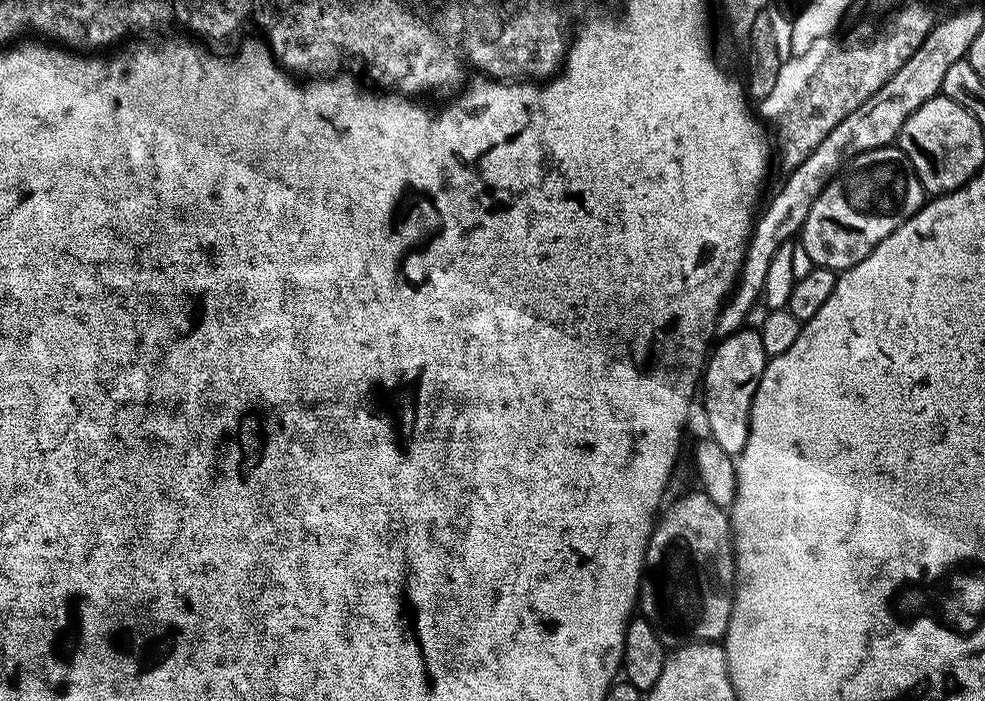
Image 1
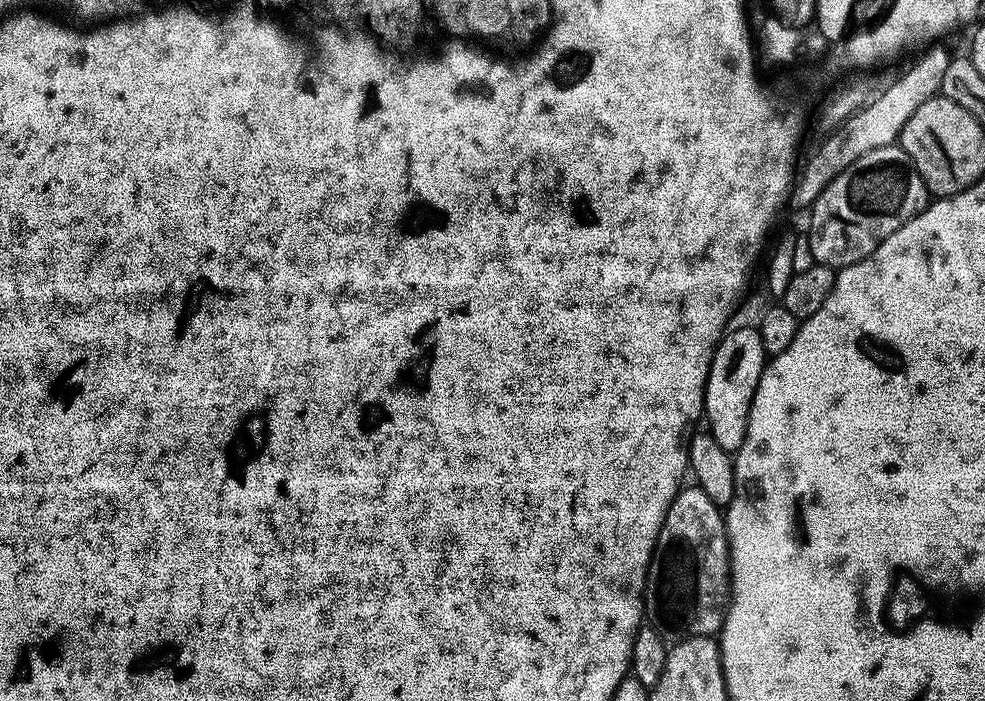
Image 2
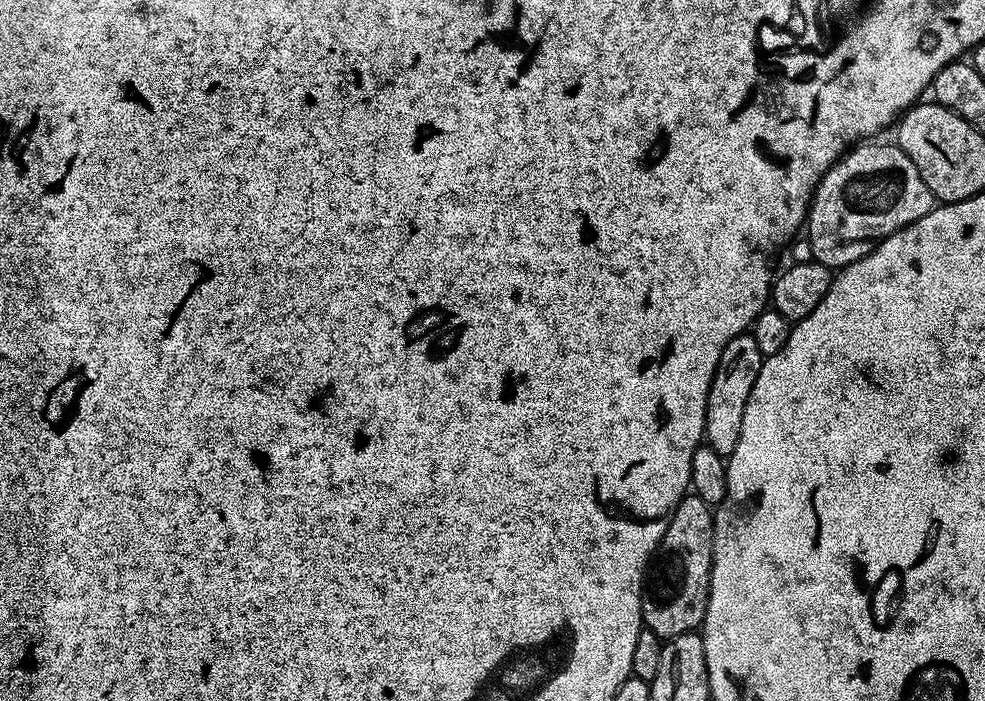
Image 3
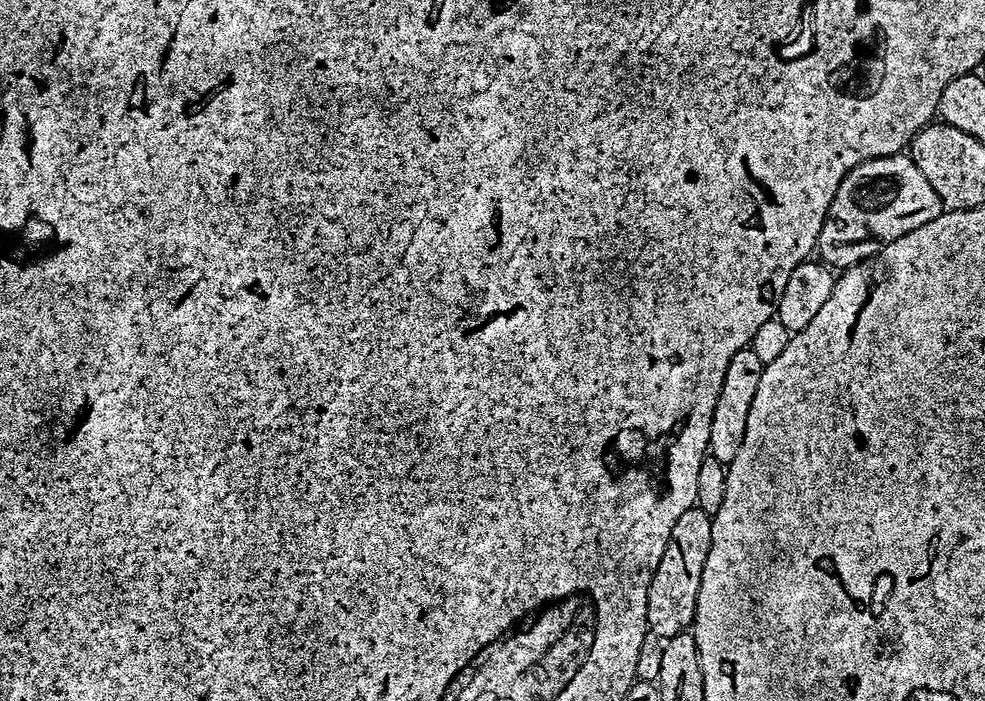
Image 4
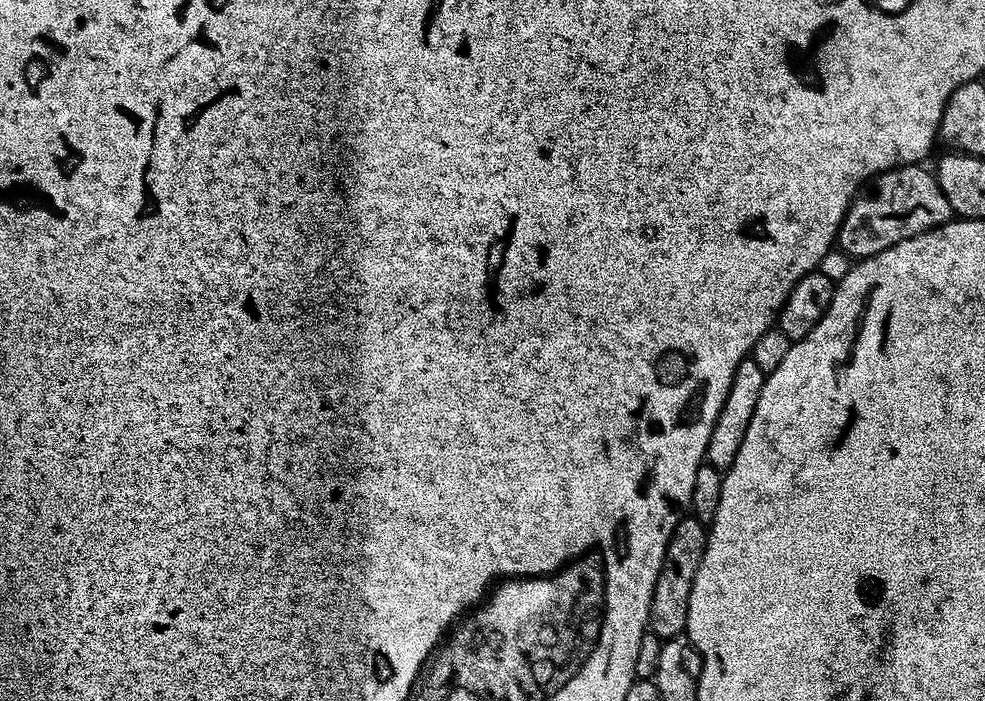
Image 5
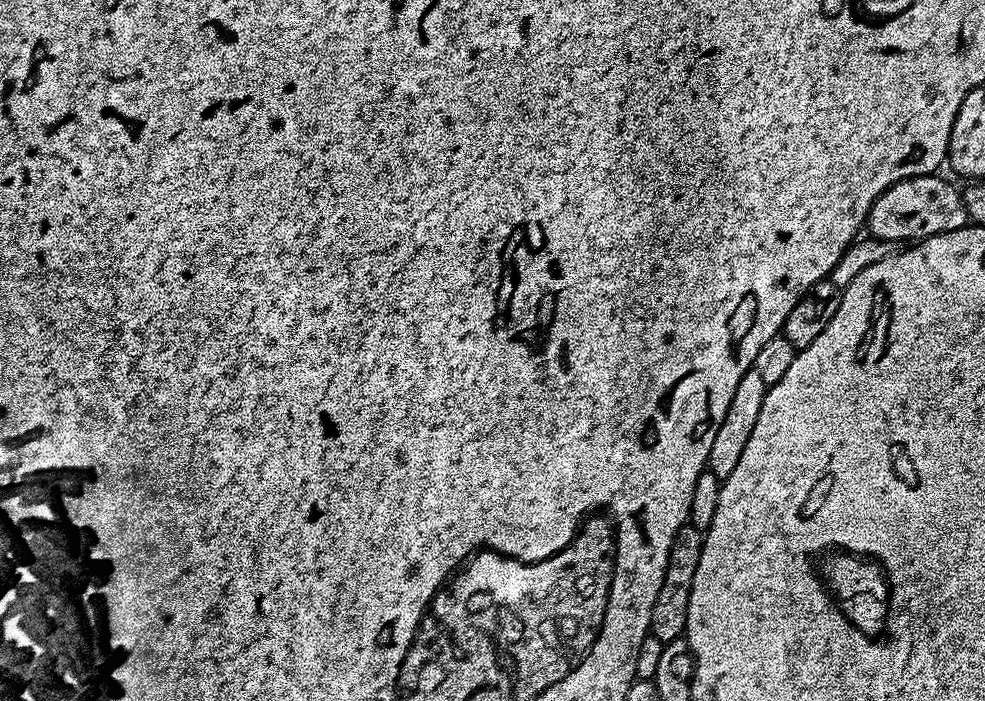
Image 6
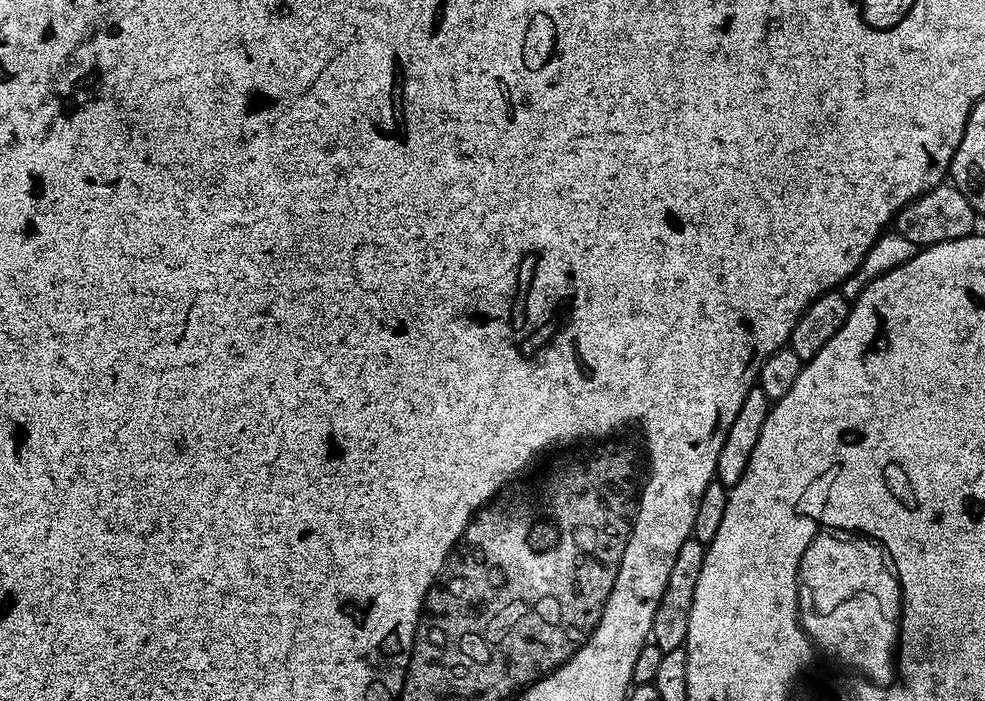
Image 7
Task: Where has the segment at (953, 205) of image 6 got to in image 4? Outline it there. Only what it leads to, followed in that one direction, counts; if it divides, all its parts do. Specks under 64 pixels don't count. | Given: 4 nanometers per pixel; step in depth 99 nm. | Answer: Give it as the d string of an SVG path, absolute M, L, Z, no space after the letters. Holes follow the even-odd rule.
M911 155L883 156L873 160L863 160L838 186L834 194L834 202L830 202L830 210L822 222L822 230L818 234L816 252L819 259L833 270L843 270L854 266L859 260L875 257L883 245L894 242L894 238L902 238L902 234L910 234L910 230L918 230L918 226L926 226L926 222L934 222L942 211L938 194L934 194L934 186L926 182L922 170L914 166Z

